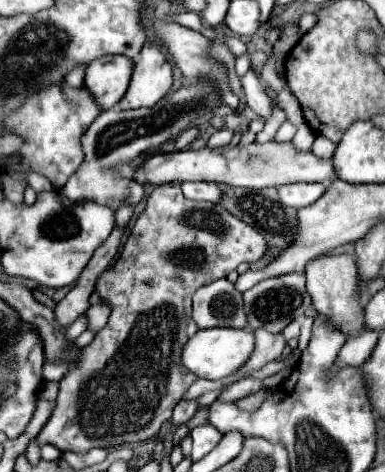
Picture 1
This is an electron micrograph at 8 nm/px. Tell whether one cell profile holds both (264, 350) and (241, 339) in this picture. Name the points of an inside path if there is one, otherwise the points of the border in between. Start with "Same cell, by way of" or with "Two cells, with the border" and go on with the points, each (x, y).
Two cells, with the border (233, 377), (235, 371), (237, 369), (242, 368), (242, 366), (246, 364), (248, 360), (250, 360), (251, 353), (254, 353), (254, 332)

